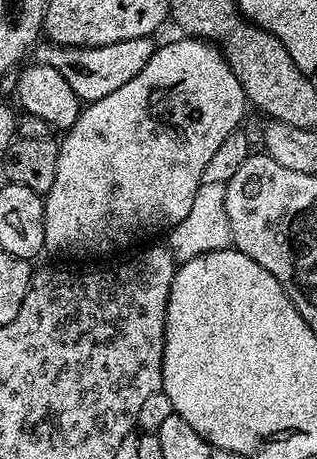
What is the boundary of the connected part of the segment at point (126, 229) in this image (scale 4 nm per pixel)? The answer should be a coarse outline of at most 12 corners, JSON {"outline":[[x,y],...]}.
{"outline":[[197,38],[61,137],[46,248],[184,222],[228,138],[194,124]]}

